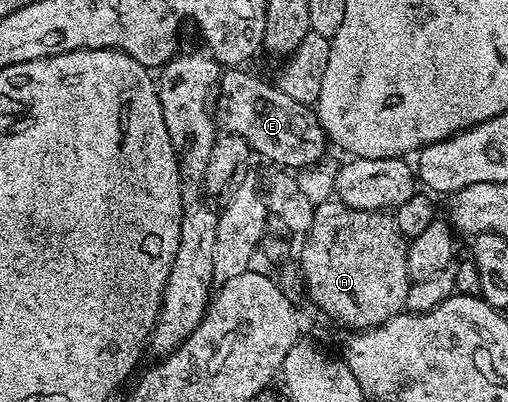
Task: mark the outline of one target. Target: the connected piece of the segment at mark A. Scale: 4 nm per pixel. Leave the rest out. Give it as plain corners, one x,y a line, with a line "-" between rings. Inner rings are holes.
336,199
327,200
318,204
312,210
313,226
309,232
304,234
301,245
301,273
305,276
305,289
309,292
309,297
326,313
329,317
334,317
341,325
346,325
349,331
364,331
366,329
375,329
378,325
385,324
386,321
396,317
398,313
405,309
405,300
407,291
411,284
411,278
407,267
407,257
409,255
410,242
401,234
399,223
392,212
376,209
375,211
363,211
355,207
347,207
342,201

